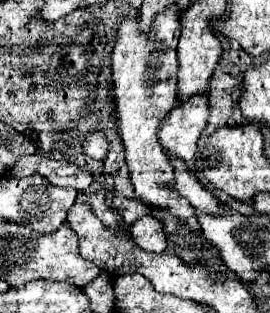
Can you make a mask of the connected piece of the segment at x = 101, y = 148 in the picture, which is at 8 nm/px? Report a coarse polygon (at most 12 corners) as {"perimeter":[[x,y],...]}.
{"perimeter":[[103,132],[87,134],[83,152],[95,160],[109,154]]}

